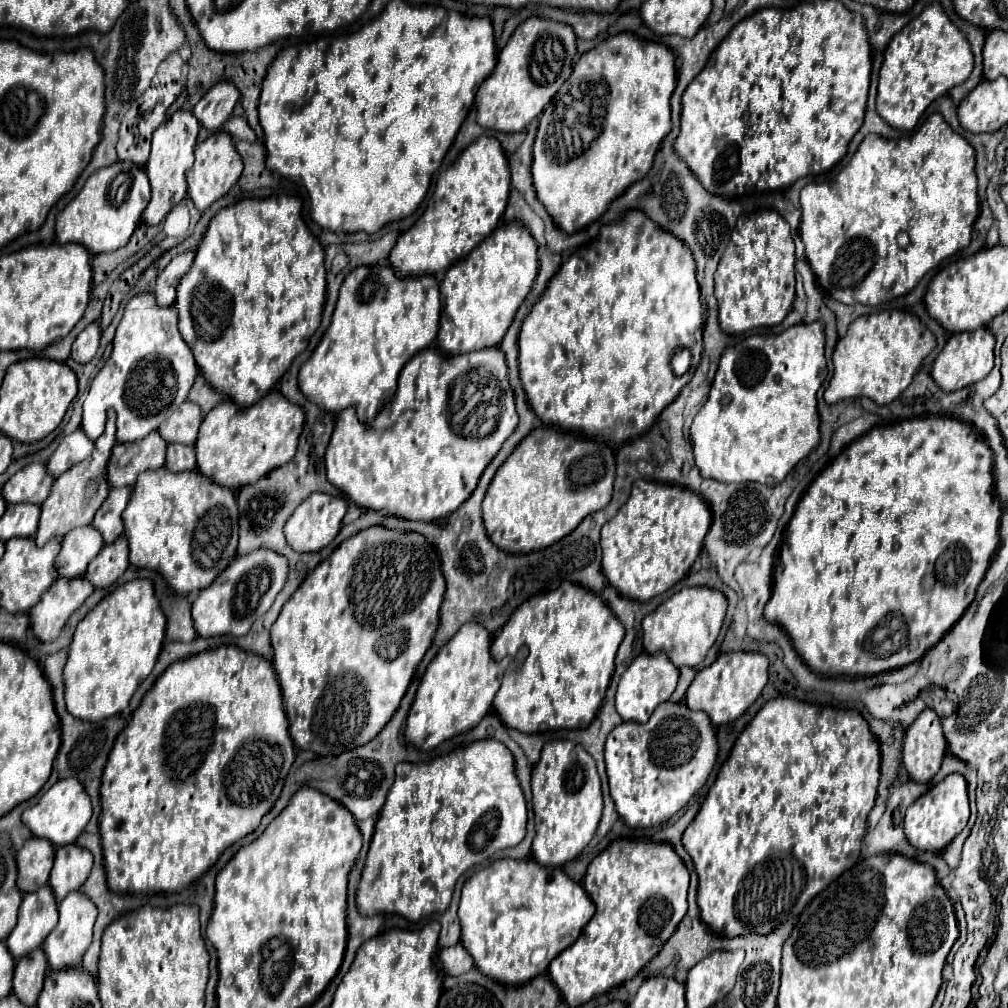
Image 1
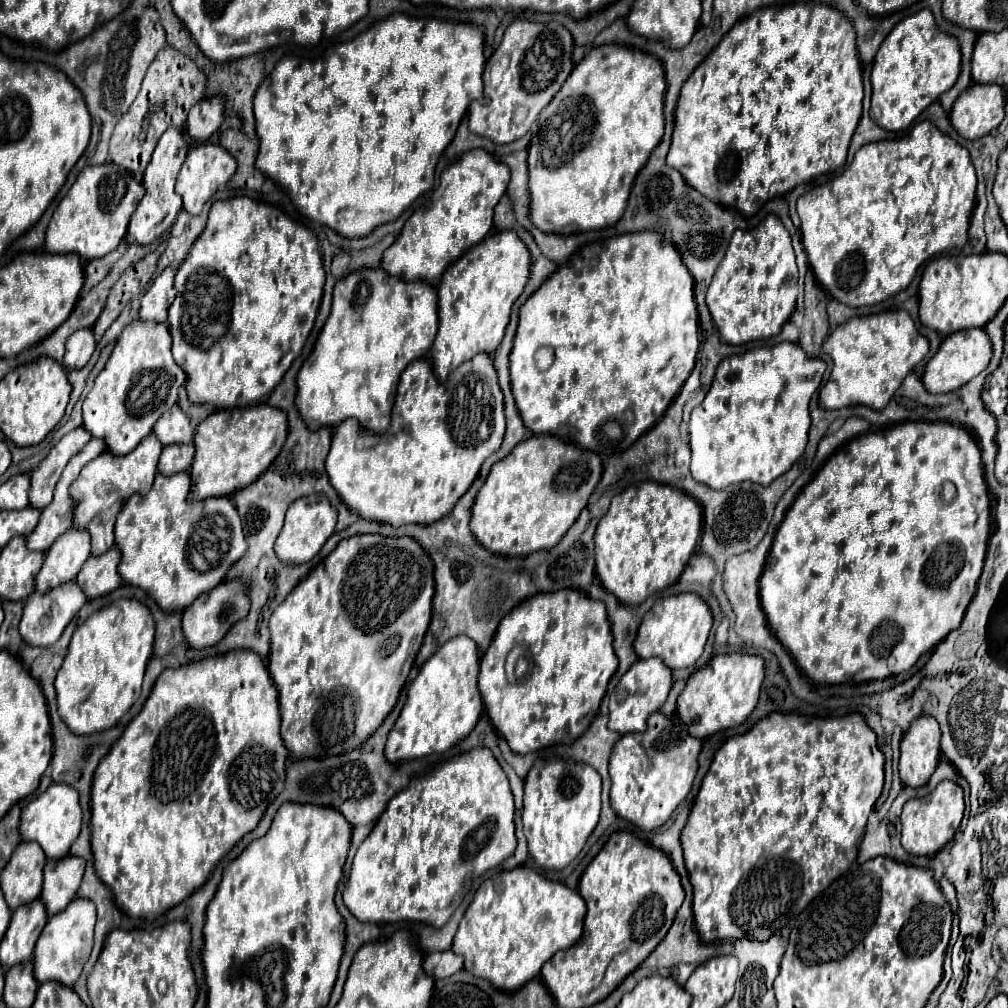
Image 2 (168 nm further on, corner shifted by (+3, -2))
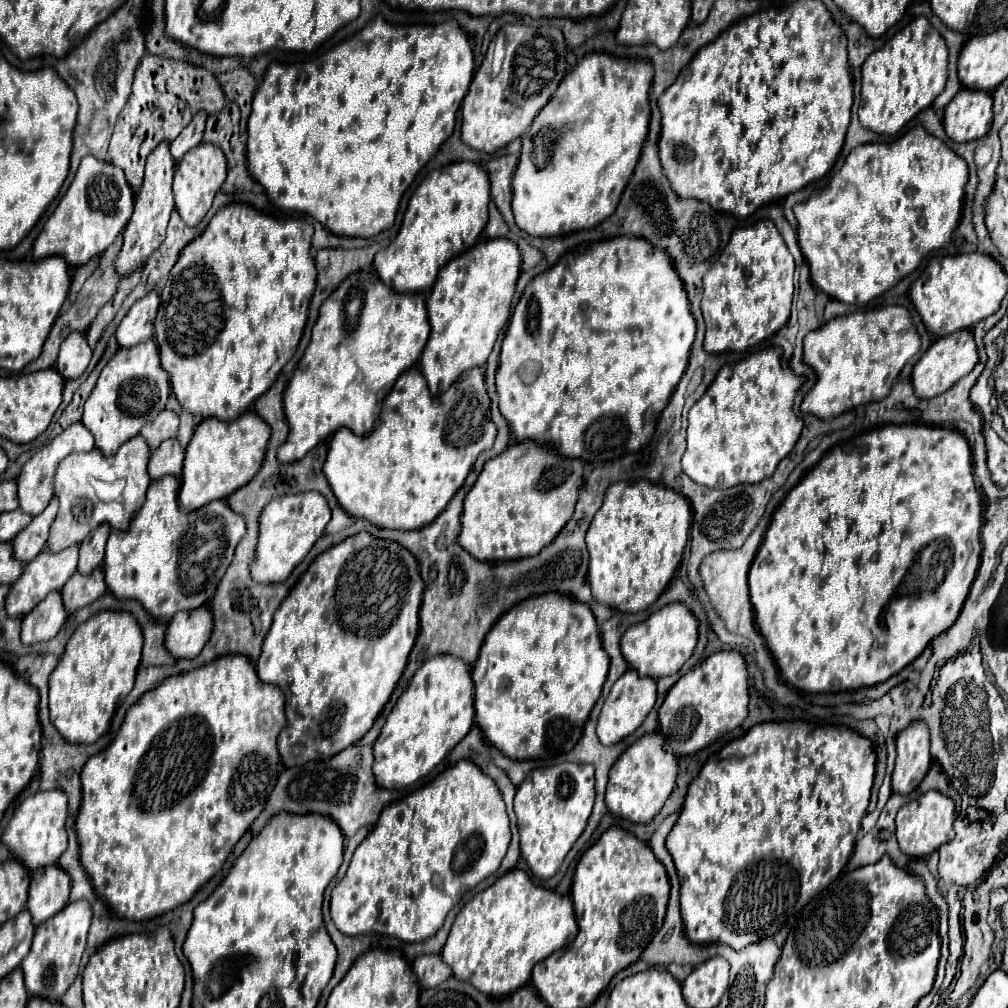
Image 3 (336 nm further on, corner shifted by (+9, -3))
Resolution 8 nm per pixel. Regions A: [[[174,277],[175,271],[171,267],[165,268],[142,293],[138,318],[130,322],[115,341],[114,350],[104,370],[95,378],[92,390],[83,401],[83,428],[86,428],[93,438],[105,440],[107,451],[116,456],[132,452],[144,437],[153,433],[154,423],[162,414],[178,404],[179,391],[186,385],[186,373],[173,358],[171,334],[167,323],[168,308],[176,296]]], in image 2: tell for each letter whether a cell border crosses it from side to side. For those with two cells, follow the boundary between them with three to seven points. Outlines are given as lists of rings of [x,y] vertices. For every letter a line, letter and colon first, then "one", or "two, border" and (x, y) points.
A: two, border (138, 317), (142, 321), (166, 322)

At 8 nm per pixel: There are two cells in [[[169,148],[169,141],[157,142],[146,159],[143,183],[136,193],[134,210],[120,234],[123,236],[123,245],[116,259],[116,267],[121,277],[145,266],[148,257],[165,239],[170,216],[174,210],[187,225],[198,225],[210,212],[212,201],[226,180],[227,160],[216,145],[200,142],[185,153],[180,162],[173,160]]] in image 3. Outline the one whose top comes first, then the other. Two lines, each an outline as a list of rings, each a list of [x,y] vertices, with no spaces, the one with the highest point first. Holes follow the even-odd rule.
[[[169,141],[157,142],[146,159],[143,183],[139,192],[136,193],[134,210],[120,234],[123,236],[123,245],[116,259],[116,267],[121,277],[135,272],[138,267],[145,266],[148,257],[165,239],[170,216],[175,210],[172,184],[177,162],[173,160],[169,148]]]
[[[200,142],[199,145],[185,153],[180,162],[177,162],[172,184],[175,211],[180,214],[181,219],[187,225],[198,225],[210,212],[212,201],[214,201],[216,193],[221,191],[226,177],[227,160],[216,145]]]

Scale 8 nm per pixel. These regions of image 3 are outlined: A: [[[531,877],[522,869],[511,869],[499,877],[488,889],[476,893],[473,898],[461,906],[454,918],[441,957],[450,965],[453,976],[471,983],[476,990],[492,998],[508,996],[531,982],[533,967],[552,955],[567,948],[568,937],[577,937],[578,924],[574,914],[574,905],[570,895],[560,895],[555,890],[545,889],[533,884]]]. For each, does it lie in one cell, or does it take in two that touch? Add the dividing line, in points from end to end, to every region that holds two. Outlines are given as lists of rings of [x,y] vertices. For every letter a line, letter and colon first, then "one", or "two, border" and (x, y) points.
A: one

